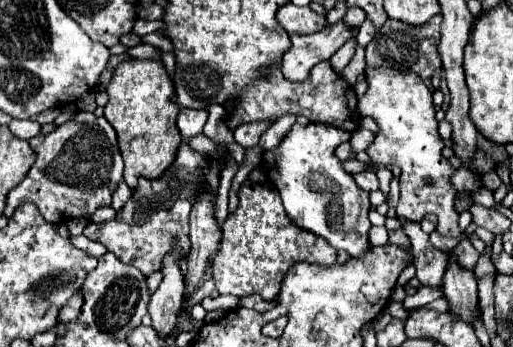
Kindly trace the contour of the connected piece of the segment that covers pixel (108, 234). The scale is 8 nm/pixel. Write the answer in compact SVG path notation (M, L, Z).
M181 142L173 164L159 178L139 178L139 184L133 190L129 202L117 212L117 216L103 224L89 224L83 234L89 240L101 242L109 252L117 254L121 262L139 268L147 276L161 270L163 258L175 248L179 248L179 252L187 256L191 250L189 212L193 202L197 202L201 194L209 190L209 186L201 178L201 170L207 166L209 158L205 154L199 154L191 150L187 142Z

